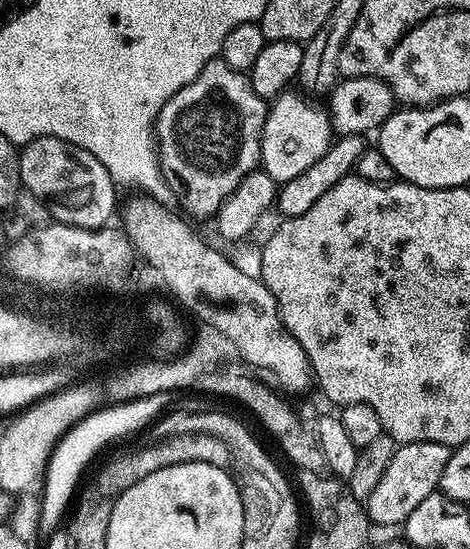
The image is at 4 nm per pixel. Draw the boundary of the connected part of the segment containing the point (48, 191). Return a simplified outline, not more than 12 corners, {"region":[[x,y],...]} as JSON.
{"region":[[54,136],[20,149],[24,191],[56,223],[100,230],[119,188],[95,154]]}

